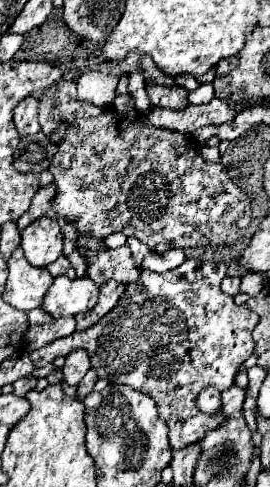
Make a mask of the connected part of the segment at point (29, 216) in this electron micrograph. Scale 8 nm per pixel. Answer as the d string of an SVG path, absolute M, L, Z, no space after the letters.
M53 183L47 185L47 187L41 187L39 193L33 197L29 211L27 211L21 219L17 219L17 227L23 231L29 223L33 223L33 221L39 219L39 217L51 217L51 219L57 219L57 213L55 213L53 207L51 207L51 201L53 201L55 195L57 195L57 189L55 189Z

